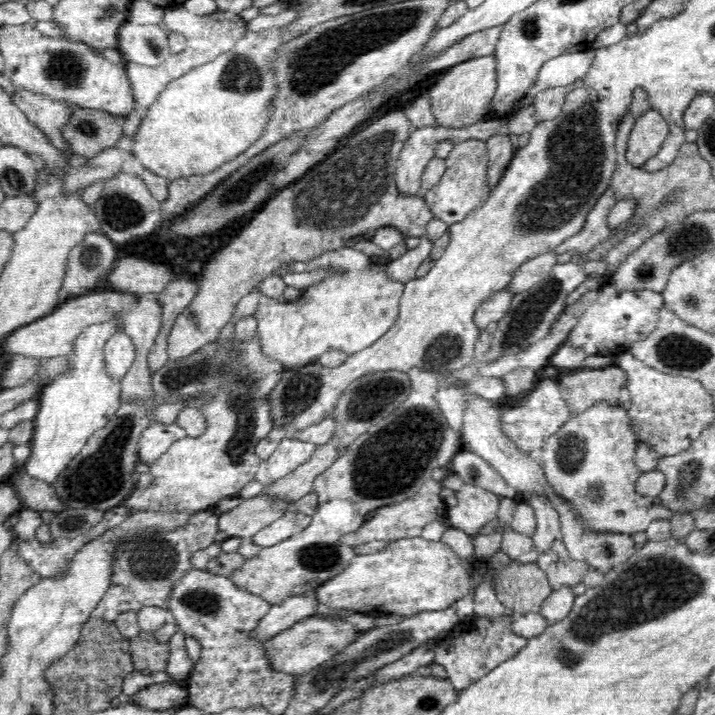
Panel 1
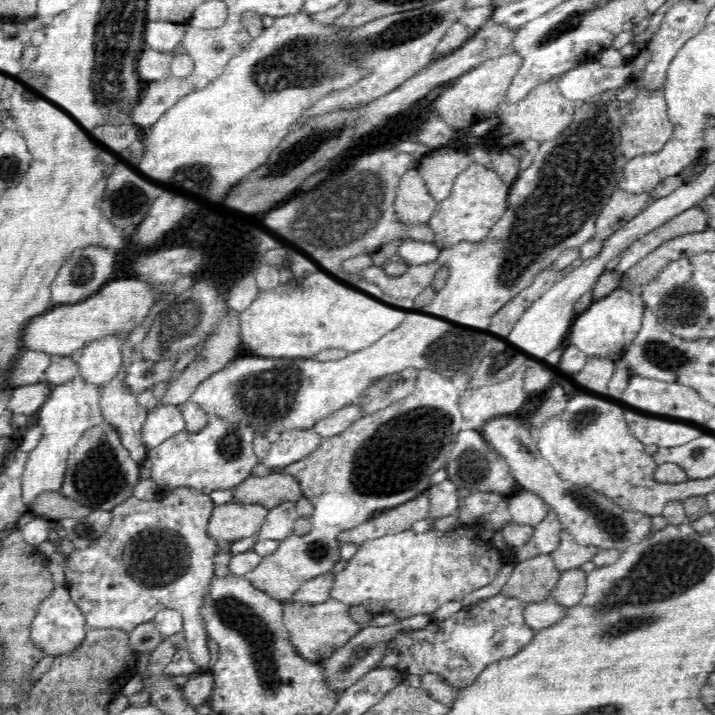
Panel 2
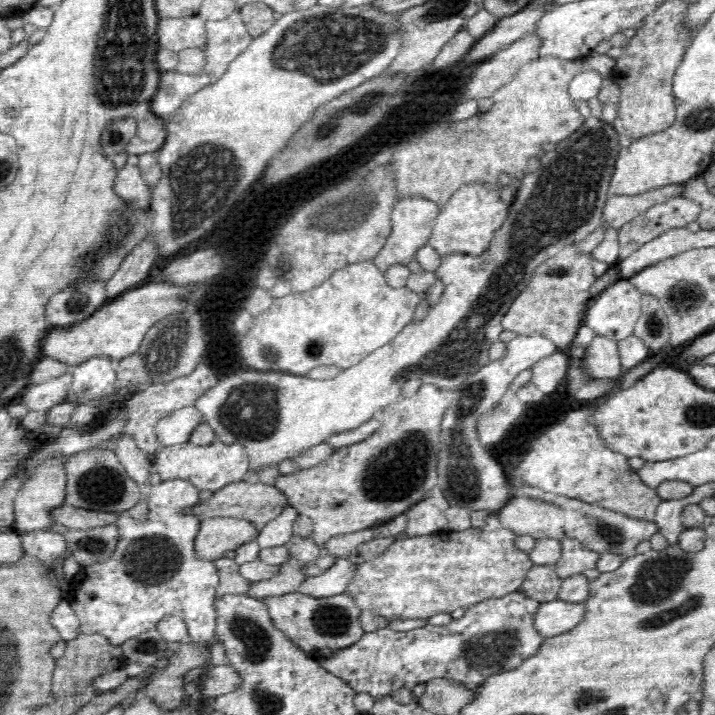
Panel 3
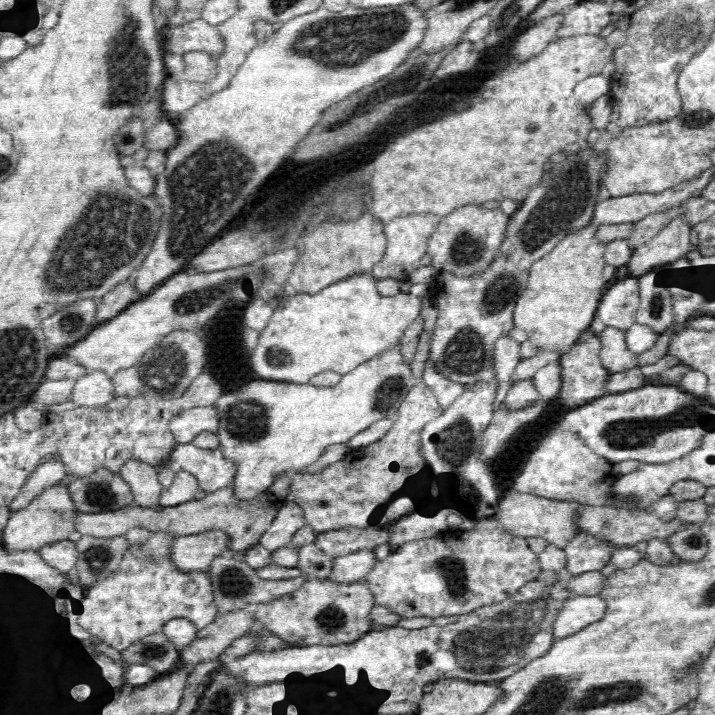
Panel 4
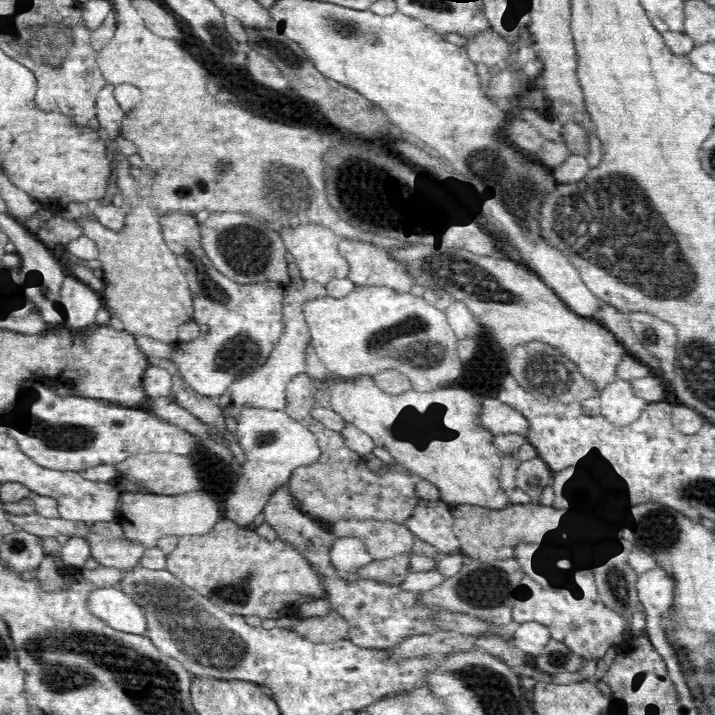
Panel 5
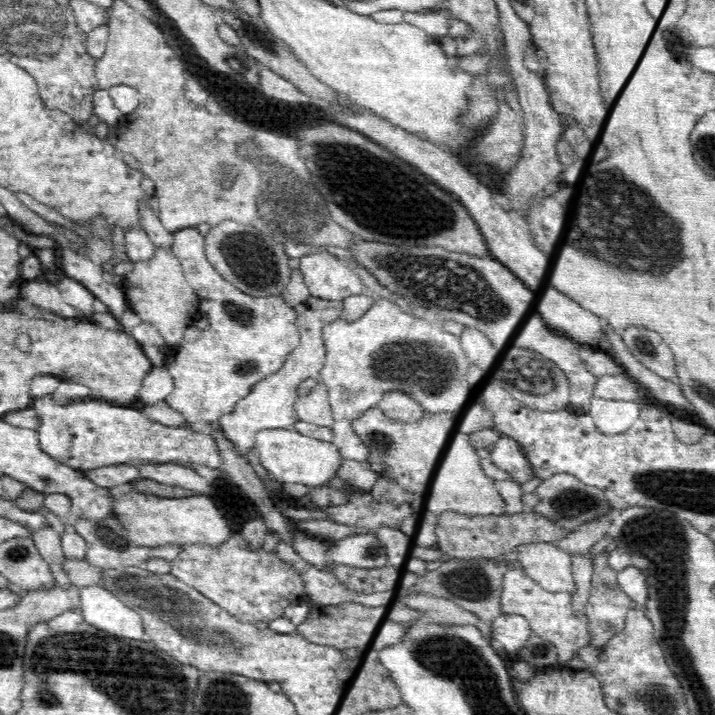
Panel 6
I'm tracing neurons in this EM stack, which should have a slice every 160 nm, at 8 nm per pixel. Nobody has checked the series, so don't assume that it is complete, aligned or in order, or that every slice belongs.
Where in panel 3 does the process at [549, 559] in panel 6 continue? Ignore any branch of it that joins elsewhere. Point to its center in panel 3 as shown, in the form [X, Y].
[216, 537]

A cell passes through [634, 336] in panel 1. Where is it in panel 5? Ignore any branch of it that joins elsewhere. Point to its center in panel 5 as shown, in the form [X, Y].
[78, 305]

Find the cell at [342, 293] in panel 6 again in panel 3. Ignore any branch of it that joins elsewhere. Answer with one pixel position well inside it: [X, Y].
[412, 221]

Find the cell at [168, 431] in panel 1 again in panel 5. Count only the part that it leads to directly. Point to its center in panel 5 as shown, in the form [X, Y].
[496, 418]

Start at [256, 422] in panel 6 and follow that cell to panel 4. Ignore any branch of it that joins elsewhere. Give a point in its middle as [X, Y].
[446, 392]

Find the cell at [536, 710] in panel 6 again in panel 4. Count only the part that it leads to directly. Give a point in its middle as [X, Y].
[164, 696]

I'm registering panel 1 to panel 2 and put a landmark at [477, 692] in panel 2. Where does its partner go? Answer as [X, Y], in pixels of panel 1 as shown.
[491, 693]

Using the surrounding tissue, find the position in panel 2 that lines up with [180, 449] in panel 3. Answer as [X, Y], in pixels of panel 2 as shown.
[183, 443]

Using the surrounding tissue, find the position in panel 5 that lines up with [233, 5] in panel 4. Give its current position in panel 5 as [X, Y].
[486, 5]

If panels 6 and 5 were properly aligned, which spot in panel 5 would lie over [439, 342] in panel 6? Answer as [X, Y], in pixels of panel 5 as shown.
[428, 330]

